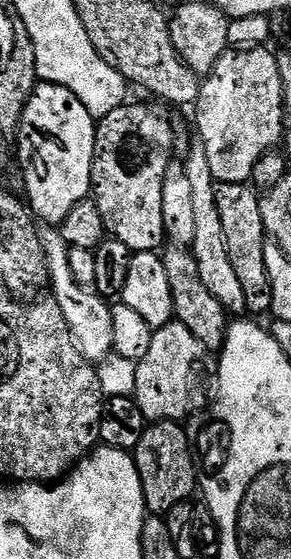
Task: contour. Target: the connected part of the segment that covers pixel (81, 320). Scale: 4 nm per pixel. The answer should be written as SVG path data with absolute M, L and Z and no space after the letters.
M43 226L38 229L41 246L47 259L47 279L50 295L61 306L61 314L65 316L67 329L71 332L71 340L75 349L88 362L102 362L112 355L113 318L108 301L96 294L91 288L82 288L73 278L73 270L69 270L69 254L67 244L61 238L58 227Z

